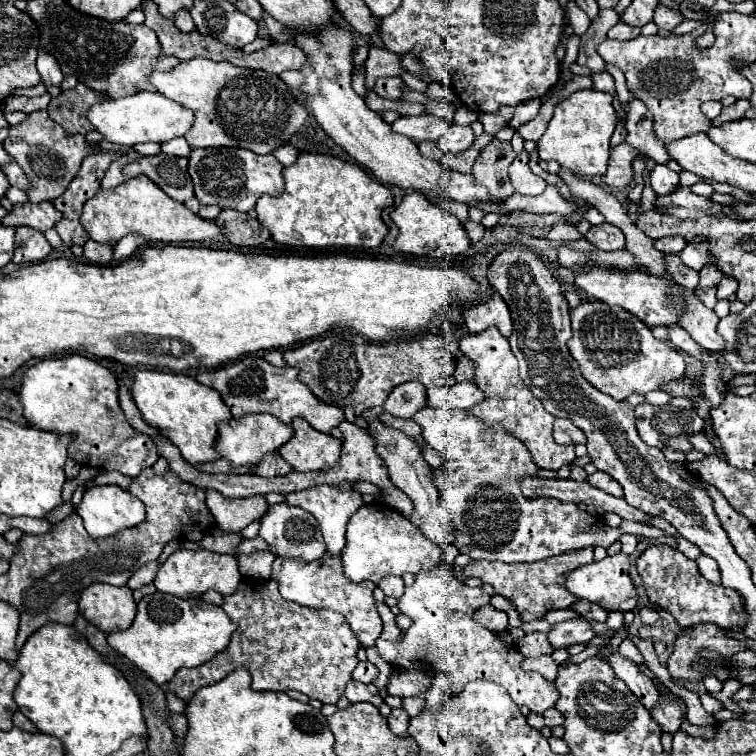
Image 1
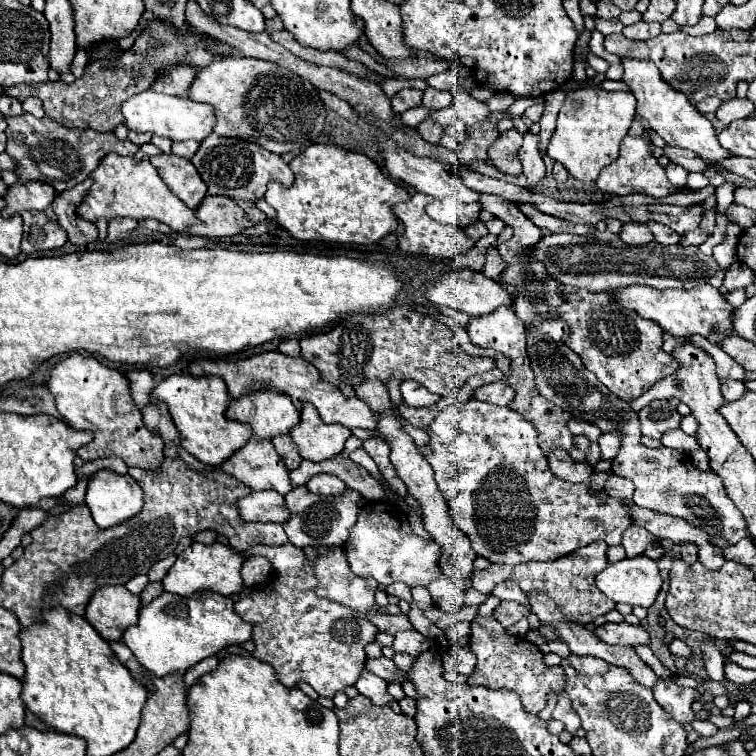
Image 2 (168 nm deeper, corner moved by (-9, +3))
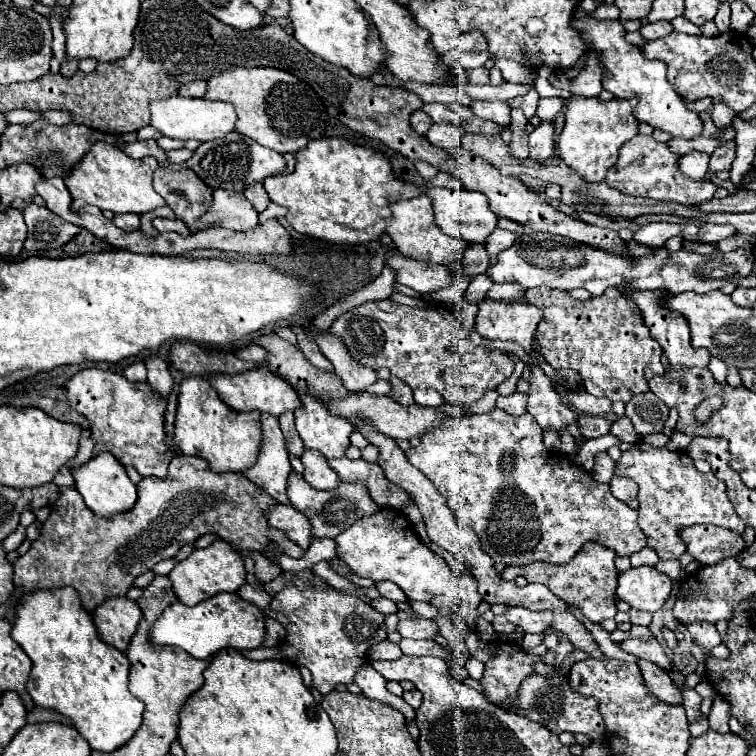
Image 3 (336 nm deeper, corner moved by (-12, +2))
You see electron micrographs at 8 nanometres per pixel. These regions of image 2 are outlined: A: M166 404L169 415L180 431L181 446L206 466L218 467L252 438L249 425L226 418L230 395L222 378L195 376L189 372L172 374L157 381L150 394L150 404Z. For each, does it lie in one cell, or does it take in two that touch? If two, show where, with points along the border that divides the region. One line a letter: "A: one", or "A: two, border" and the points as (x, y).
A: one

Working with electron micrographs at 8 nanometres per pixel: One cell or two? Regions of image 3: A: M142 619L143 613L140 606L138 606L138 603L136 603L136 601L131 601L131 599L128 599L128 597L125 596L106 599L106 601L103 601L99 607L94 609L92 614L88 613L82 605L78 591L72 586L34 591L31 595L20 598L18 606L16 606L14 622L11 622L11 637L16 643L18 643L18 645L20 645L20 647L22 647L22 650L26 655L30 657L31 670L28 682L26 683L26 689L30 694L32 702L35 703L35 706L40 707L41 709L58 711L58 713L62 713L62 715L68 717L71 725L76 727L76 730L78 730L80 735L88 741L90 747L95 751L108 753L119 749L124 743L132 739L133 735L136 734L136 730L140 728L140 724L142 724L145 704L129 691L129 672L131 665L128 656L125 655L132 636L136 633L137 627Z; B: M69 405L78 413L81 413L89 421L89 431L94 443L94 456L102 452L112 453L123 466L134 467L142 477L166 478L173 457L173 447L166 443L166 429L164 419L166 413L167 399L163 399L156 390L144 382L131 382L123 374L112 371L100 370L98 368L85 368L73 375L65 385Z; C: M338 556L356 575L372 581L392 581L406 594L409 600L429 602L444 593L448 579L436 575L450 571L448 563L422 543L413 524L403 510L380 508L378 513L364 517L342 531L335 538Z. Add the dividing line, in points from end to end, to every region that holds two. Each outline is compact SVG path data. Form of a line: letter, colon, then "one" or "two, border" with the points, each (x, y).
A: two, border (91, 614), (97, 634), (105, 642), (124, 652)
B: one
C: one

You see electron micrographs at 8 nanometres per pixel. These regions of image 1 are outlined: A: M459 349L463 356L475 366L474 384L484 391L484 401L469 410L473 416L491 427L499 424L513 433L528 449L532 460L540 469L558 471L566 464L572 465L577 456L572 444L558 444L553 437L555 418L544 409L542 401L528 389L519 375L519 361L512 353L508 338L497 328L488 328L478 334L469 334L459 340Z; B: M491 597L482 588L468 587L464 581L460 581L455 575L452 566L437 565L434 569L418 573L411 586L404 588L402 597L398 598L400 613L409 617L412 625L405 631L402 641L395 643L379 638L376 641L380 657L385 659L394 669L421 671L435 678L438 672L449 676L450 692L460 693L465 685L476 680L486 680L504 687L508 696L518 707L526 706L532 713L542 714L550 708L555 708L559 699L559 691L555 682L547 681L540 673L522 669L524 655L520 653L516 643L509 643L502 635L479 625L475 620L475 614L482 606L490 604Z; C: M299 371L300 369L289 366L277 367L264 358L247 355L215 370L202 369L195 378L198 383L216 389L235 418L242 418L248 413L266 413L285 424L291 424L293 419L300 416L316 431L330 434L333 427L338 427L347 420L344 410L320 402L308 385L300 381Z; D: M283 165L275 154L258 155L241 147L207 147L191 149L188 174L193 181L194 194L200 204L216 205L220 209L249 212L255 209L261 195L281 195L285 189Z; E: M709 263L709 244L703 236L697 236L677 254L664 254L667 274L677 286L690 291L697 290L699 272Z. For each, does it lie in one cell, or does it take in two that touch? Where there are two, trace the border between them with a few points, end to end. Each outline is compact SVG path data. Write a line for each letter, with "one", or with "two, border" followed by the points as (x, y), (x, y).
A: one
B: one
C: one
D: one
E: two, border (679, 254), (679, 258), (689, 268), (699, 271)

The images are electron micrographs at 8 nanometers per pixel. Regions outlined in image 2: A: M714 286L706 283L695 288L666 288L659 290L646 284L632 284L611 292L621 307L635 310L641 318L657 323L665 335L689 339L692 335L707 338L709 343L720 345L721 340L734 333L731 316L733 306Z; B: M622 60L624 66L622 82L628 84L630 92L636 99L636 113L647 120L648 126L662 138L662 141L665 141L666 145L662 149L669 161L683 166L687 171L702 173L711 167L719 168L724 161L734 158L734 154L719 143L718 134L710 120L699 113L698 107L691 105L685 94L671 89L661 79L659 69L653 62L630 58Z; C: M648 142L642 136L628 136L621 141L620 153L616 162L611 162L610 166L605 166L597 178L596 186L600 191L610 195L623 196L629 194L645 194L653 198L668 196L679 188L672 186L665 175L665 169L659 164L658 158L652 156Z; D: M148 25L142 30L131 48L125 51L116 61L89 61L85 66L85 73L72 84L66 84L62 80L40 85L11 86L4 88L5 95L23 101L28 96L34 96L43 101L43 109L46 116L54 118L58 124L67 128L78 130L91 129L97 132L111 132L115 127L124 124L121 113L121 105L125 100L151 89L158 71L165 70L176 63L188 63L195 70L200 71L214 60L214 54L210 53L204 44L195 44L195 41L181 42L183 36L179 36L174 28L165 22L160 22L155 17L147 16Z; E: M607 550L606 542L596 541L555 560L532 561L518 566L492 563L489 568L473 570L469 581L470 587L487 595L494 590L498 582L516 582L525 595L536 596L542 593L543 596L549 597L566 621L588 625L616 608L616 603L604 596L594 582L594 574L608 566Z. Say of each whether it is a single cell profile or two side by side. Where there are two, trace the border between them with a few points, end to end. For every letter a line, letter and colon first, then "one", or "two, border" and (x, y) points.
A: one
B: two, border (666, 145), (686, 148), (692, 151), (709, 167)
C: one
D: one
E: one

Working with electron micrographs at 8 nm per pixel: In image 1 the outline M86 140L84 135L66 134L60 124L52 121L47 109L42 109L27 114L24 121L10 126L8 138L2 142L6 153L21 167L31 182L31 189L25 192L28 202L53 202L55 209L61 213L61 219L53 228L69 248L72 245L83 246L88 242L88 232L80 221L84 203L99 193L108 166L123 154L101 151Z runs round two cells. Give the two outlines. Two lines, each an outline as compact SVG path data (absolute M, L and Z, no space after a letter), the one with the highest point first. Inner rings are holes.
M47 109L27 114L24 121L9 127L8 138L2 142L2 146L31 182L31 189L25 192L28 202L54 202L68 189L81 167L82 160L88 155L101 152L95 144L86 140L84 135L66 134L60 124L52 121Z
M106 150L86 156L81 162L81 167L79 167L76 177L74 177L70 185L68 185L68 189L66 189L60 197L54 200L54 207L61 213L61 219L54 224L53 228L56 229L56 232L58 232L58 235L64 242L63 244L67 245L67 247L71 248L72 245L83 246L88 242L88 232L82 227L80 221L84 203L99 193L99 189L102 186L101 181L104 178L105 172L107 172L108 166L111 166L111 164L115 160L118 160L122 154L123 153L120 152Z

